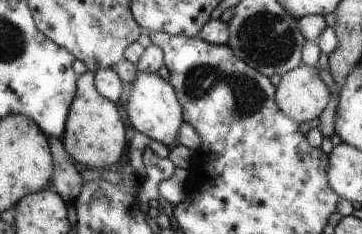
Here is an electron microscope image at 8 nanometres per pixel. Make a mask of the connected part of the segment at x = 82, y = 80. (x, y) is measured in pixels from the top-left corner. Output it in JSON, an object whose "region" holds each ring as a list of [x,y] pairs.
{"region":[[[87,70],[79,77],[79,82],[76,82],[75,98],[69,106],[65,125],[66,130],[61,142],[75,162],[88,166],[89,169],[109,168],[121,162],[127,148],[125,124],[119,106],[97,90],[94,72]]]}

